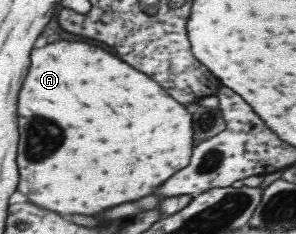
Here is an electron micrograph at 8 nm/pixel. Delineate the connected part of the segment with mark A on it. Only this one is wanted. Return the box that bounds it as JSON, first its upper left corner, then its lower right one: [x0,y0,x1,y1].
[16,40,195,216]

